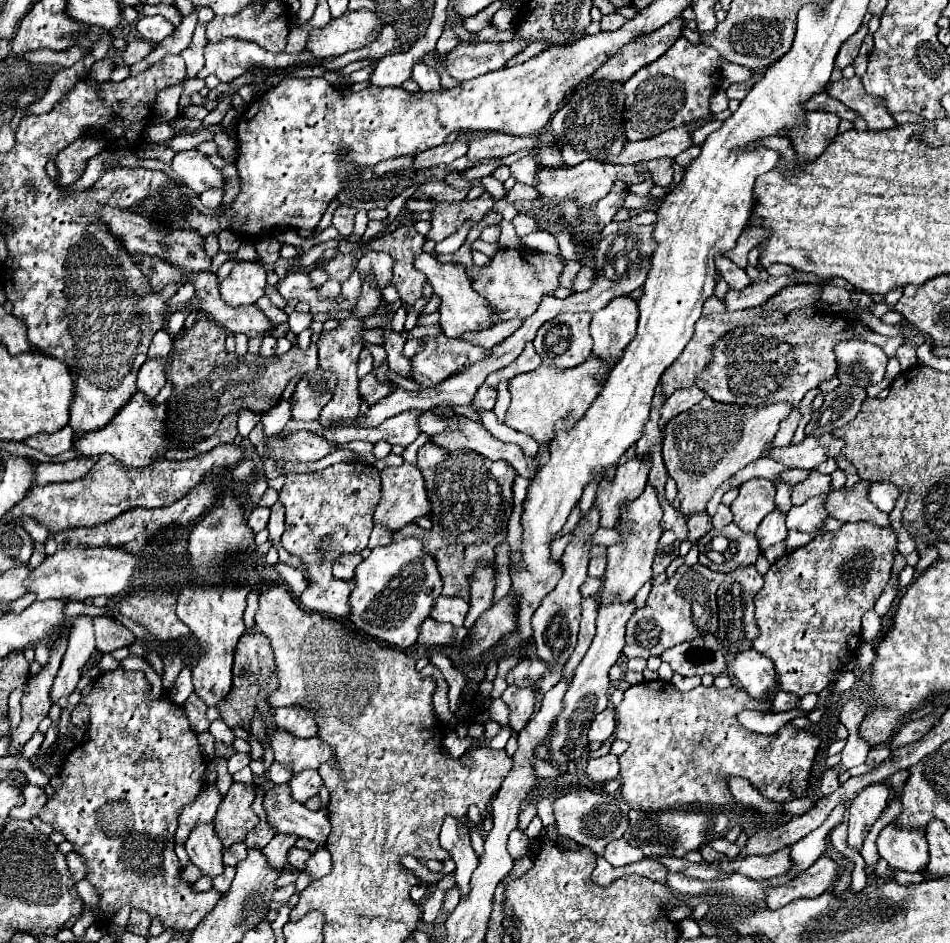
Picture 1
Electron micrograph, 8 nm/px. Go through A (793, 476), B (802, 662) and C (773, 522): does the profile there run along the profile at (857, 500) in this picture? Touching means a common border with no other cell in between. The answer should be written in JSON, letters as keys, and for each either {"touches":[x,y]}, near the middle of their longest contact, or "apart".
{"A":"apart","B":{"touches":[867,523]},"C":"apart"}

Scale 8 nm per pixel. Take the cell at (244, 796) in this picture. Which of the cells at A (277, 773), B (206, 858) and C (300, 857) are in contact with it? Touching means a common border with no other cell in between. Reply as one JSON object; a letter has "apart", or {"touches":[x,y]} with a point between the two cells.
{"A":"apart","B":{"touches":[217,836]},"C":"apart"}

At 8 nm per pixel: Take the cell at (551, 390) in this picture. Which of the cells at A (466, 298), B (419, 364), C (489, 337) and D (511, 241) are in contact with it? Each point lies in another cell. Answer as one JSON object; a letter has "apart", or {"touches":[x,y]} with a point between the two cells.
{"A":"apart","B":"apart","C":"apart","D":"apart"}

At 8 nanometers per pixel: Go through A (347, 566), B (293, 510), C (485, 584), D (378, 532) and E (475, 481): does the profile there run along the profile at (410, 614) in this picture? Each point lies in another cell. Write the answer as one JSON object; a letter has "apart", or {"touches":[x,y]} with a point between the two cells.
{"A":{"touches":[356,568]},"B":{"touches":[348,599]},"C":"apart","D":{"touches":[382,545]},"E":{"touches":[430,554]}}

